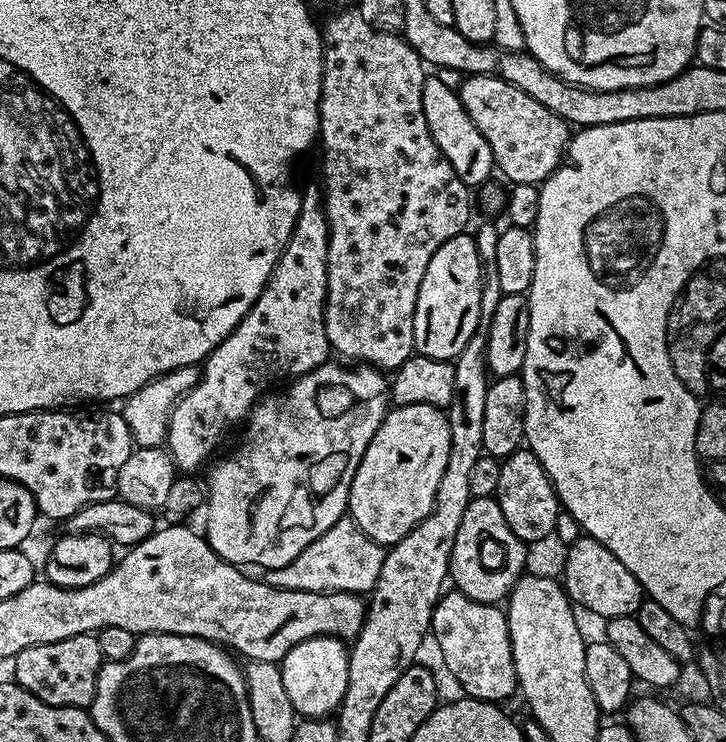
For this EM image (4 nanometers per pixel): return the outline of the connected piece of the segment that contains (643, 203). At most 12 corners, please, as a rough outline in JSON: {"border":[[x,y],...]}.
{"border":[[652,192],[604,204],[580,228],[600,288],[632,292],[656,268],[668,212]]}

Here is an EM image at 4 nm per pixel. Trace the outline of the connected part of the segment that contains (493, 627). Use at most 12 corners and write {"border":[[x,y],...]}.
{"border":[[448,590],[431,639],[465,697],[517,691],[503,607]]}

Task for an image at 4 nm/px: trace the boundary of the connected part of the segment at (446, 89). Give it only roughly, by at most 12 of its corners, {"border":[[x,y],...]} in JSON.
{"border":[[429,75],[422,114],[438,150],[469,186],[494,172],[490,142],[459,91]]}

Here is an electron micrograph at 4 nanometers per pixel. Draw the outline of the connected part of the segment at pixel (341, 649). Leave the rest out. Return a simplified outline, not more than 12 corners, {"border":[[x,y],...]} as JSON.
{"border":[[316,636],[280,663],[297,715],[335,713],[349,680],[345,641]]}

